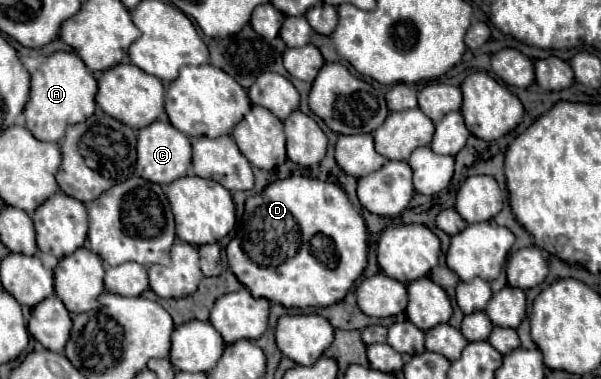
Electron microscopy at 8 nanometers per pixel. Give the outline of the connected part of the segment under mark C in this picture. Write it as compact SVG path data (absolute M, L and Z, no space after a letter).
M154 121L148 127L138 131L136 151L138 151L136 173L140 177L144 177L146 181L154 181L158 185L164 185L164 183L176 181L178 177L184 177L192 163L192 145L190 145L188 135L174 129L174 125L162 123L162 121Z

